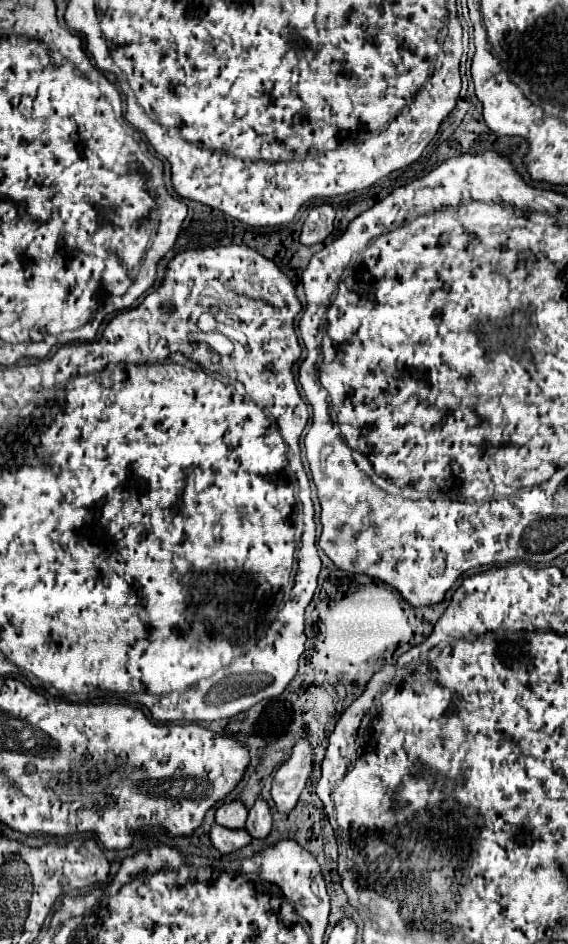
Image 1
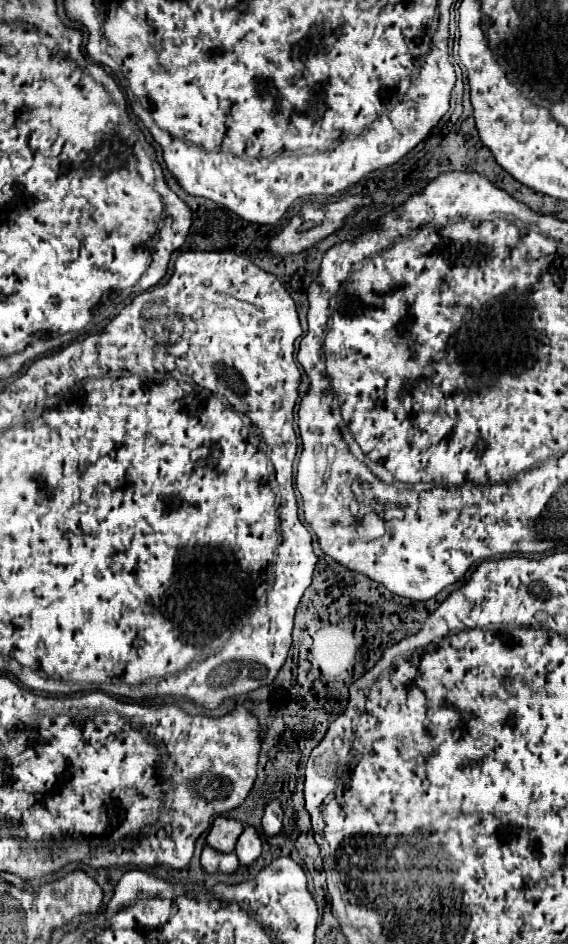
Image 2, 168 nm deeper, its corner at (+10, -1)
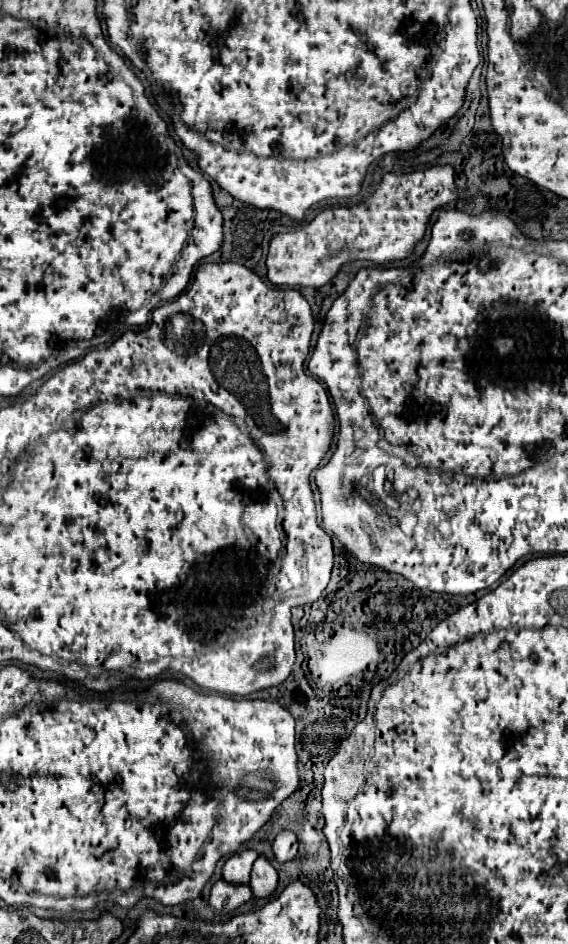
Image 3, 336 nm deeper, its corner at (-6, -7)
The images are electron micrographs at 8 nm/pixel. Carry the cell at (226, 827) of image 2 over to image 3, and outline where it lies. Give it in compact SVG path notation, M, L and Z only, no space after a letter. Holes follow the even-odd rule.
M246 848L246 850L232 854L224 864L224 872L222 872L224 880L228 880L228 882L248 882L252 862L256 860L256 856L258 854L252 848Z

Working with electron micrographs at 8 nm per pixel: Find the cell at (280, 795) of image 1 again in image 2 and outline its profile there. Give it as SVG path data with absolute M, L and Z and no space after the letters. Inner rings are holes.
M272 800L262 816L262 834L270 838L270 836L278 836L280 830L282 830L282 808L278 800Z

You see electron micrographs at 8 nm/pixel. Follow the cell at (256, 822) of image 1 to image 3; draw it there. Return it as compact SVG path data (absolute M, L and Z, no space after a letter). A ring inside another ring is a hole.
M260 854L252 866L252 878L250 878L252 894L258 898L270 896L276 890L276 884L278 884L278 872L270 864L270 860Z

